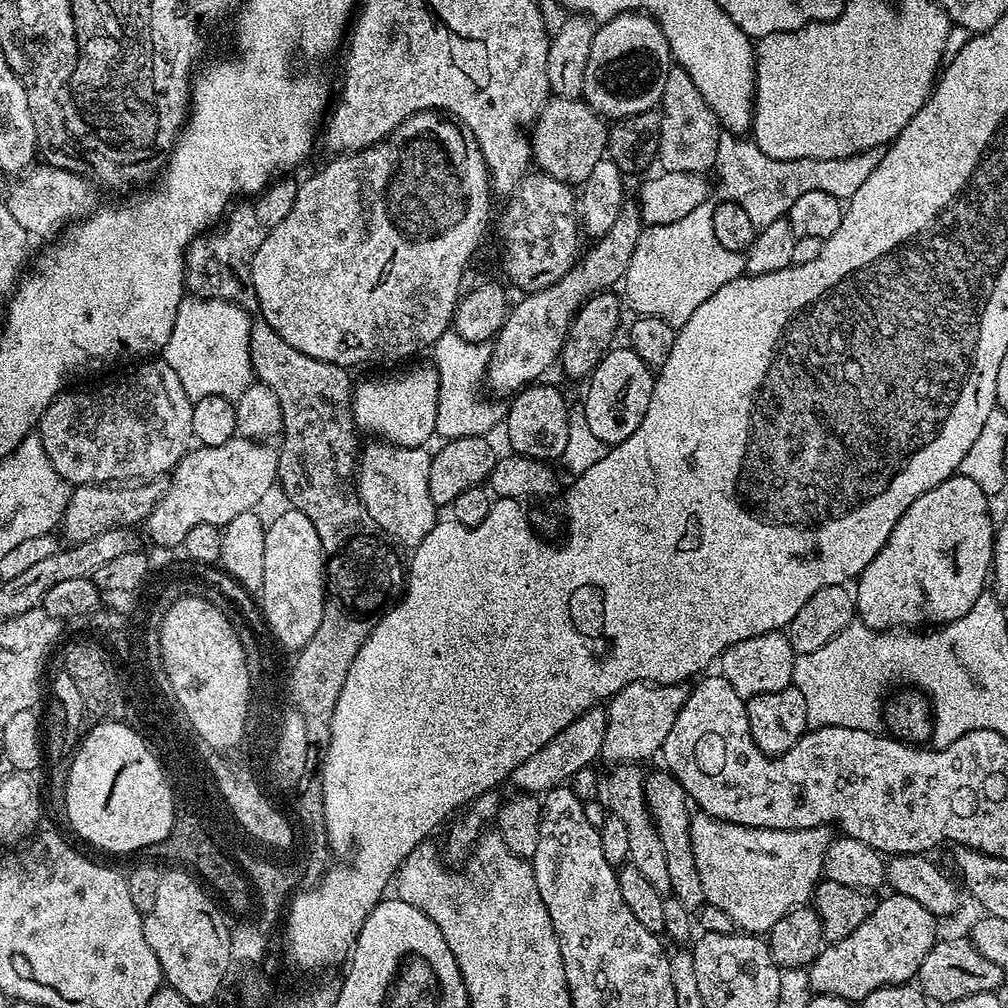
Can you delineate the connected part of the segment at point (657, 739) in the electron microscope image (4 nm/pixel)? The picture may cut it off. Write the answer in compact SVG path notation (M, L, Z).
M639 680L633 684L628 684L624 687L618 695L613 696L611 700L607 701L606 711L608 717L606 718L606 738L602 742L602 750L600 751L601 757L606 761L609 760L609 765L615 766L617 764L631 764L633 762L645 762L653 755L654 757L659 753L660 748L666 742L666 734L670 734L670 726L674 726L674 718L678 718L678 710L682 710L682 706L686 702L690 688L687 683L681 684L647 684L645 680Z

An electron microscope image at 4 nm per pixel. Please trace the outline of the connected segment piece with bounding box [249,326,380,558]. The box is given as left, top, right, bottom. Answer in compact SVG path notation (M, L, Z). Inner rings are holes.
M267 326L257 327L253 331L252 338L249 342L250 360L252 362L252 371L255 379L261 384L270 386L270 390L274 390L274 394L278 394L280 405L282 406L282 416L284 418L284 431L282 439L278 444L280 453L280 461L278 462L278 488L284 491L284 496L289 501L291 507L297 508L302 514L306 514L306 518L310 518L310 522L314 522L314 530L318 530L318 542L322 546L325 557L333 557L339 548L345 548L353 540L360 540L364 536L372 535L372 532L379 530L378 522L374 522L374 518L370 518L370 510L366 510L366 506L360 497L360 490L356 486L356 478L358 475L358 444L356 448L356 436L358 429L355 422L355 416L352 413L352 399L354 379L352 380L352 372L349 369L338 366L334 362L320 362L318 358L310 358L310 354L302 354L298 350L294 350L294 346L290 346L290 342L286 342L286 338L282 338L277 332L272 331Z

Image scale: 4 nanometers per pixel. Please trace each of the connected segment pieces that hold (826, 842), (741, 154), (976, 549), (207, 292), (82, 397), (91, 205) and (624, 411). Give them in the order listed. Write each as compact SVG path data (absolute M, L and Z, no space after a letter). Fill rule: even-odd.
M697 811L695 815L689 819L688 829L690 830L690 846L694 852L694 866L698 866L698 878L702 878L702 890L704 891L704 899L709 904L718 906L718 910L722 910L732 920L733 925L737 929L743 930L748 934L767 934L774 926L774 922L778 922L791 908L799 908L807 905L813 899L816 885L822 879L823 856L828 847L838 836L837 829L831 824L823 824L820 826L820 832L811 832L809 828L795 828L794 830L774 830L773 828L751 828L750 826L742 826L741 824L731 824L725 820L715 820L713 816L707 816L705 812Z
M740 134L721 135L718 142L718 154L714 165L714 173L720 178L720 196L725 200L732 200L746 215L750 222L754 222L757 230L765 228L772 220L777 219L775 196L780 192L780 184L784 187L785 201L799 198L805 188L816 187L819 191L832 194L841 200L851 199L858 187L866 182L877 168L878 163L886 156L887 144L871 147L870 150L859 152L840 159L822 158L794 158L793 160L779 160L762 154L755 140L745 138ZM812 168L816 168L816 180L812 180Z
M954 475L946 482L926 490L898 518L886 544L868 566L863 568L854 584L854 612L866 625L881 630L900 630L905 626L924 626L927 620L937 625L962 618L970 606L986 592L992 571L994 516L988 513L990 498L970 478Z
M292 178L277 179L263 192L241 199L227 213L219 230L209 231L192 241L186 253L184 283L193 297L228 300L247 310L257 307L252 281L254 254L258 254L262 242L270 238L270 232L286 218L286 214L290 214L294 206L298 184L288 179Z
M152 358L144 364L141 368L133 370L129 376L124 376L121 380L116 380L113 384L104 384L101 388L92 388L89 392L71 392L65 390L50 402L48 409L42 414L40 423L38 425L38 435L42 446L46 450L46 454L52 463L52 469L58 475L67 480L69 485L79 486L81 484L110 484L113 482L152 482L157 478L156 476L167 477L172 469L176 467L176 463L181 460L183 456L187 456L194 444L194 437L192 431L194 430L194 414L192 413L193 401L187 396L186 391L183 390L182 382L179 381L178 375L171 369L171 366L166 364L163 359Z
M41 163L39 166L33 167L31 170L23 173L23 175L17 179L20 181L18 181L17 184L9 190L8 197L6 197L6 203L8 209L10 210L10 214L14 214L14 218L18 218L18 222L22 222L22 226L33 237L52 235L52 237L55 237L57 233L59 233L61 229L63 229L69 222L79 222L83 220L85 216L90 216L96 211L98 201L96 201L95 190L97 191L97 189L93 187L91 183L88 185L78 173L71 172L71 170L76 171L71 167L56 166L60 168L51 168L51 166L48 164L42 164L43 163Z
M616 346L605 352L600 365L591 372L587 381L588 393L582 397L586 422L590 422L590 430L594 430L594 435L610 446L621 444L626 438L630 438L630 434L638 430L642 418L646 418L653 379L653 369L648 368L632 348Z

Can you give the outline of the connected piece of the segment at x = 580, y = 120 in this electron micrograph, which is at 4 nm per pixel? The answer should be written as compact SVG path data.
M553 97L543 110L530 132L532 159L535 167L548 176L569 186L579 186L590 176L594 165L607 153L609 129L605 119L583 99Z

